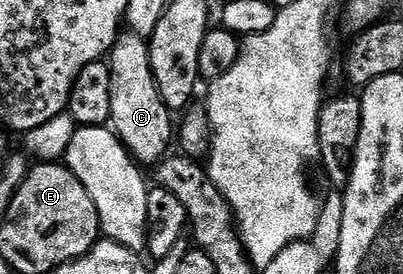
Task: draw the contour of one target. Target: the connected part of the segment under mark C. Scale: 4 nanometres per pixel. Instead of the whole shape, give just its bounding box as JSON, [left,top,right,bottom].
[107,33,175,165]

